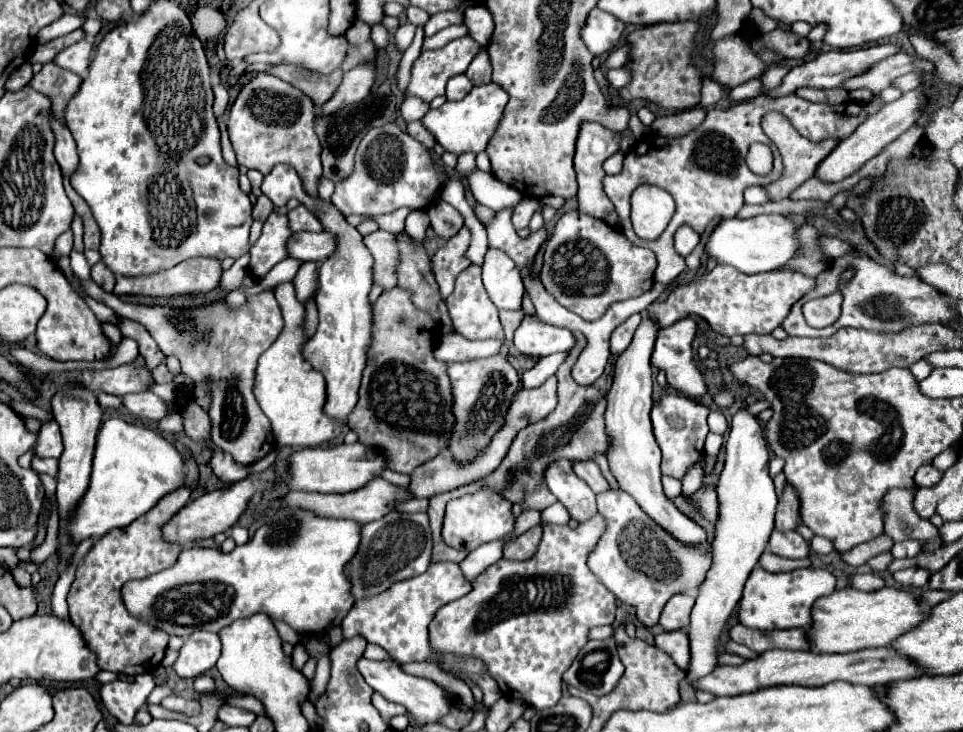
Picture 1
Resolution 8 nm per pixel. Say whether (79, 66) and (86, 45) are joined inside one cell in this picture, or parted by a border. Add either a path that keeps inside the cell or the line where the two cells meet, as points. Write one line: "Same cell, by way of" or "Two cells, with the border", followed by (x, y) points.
Same cell, by way of (77, 56)

